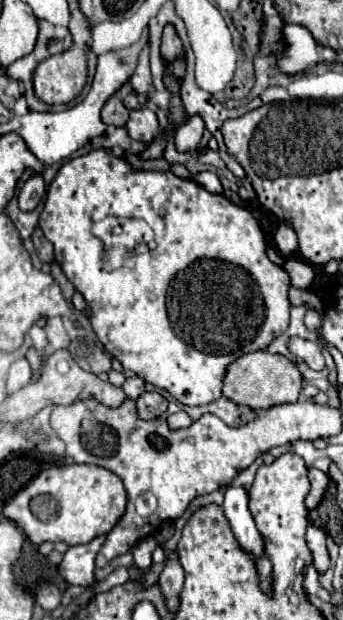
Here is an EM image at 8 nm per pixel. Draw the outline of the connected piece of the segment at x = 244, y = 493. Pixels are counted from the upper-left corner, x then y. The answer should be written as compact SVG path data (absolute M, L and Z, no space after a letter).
M228 485L226 493L224 493L224 505L222 507L224 507L224 513L230 521L232 533L240 541L242 549L250 551L256 557L256 569L258 569L258 575L262 579L262 587L264 587L264 591L268 591L272 567L264 555L264 543L260 539L260 533L254 525L250 509L248 509L248 489Z

